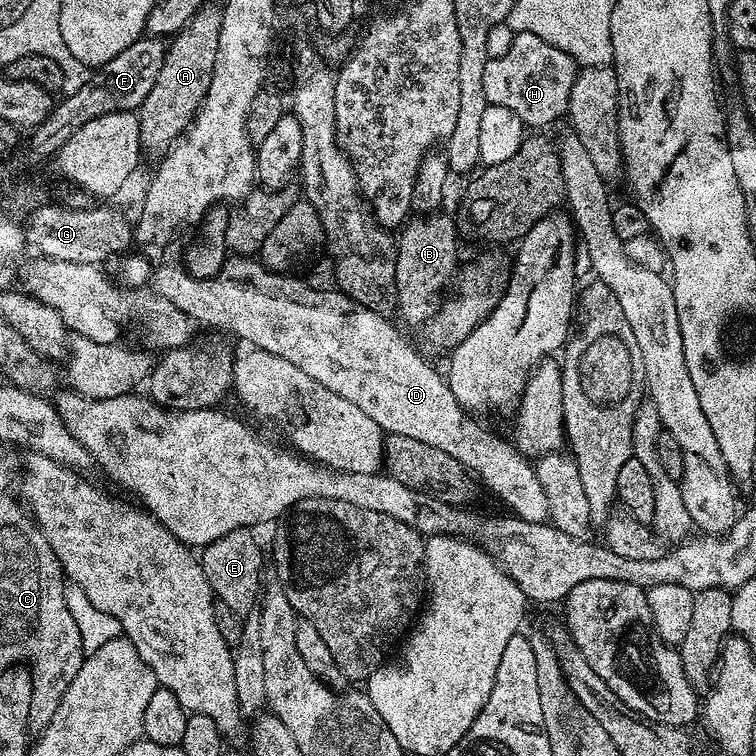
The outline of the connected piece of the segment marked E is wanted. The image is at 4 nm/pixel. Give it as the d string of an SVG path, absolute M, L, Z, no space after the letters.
M239 528L230 534L226 534L222 538L218 538L214 542L205 544L202 551L199 553L198 559L202 570L206 574L206 578L210 582L213 593L217 600L226 602L226 606L230 606L230 610L234 610L238 615L248 618L253 615L252 612L257 611L258 605L262 600L262 587L260 588L260 579L264 576L264 556L266 560L266 552L260 549L258 541L252 537L251 531Z

